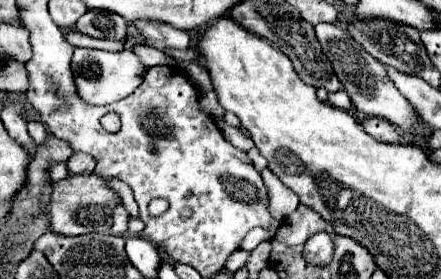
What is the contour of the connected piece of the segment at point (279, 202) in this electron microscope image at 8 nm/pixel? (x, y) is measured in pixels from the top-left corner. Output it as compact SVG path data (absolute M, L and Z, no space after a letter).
M262 169L260 175L268 189L268 207L271 215L278 220L284 220L298 207L296 193L290 191L270 169Z

